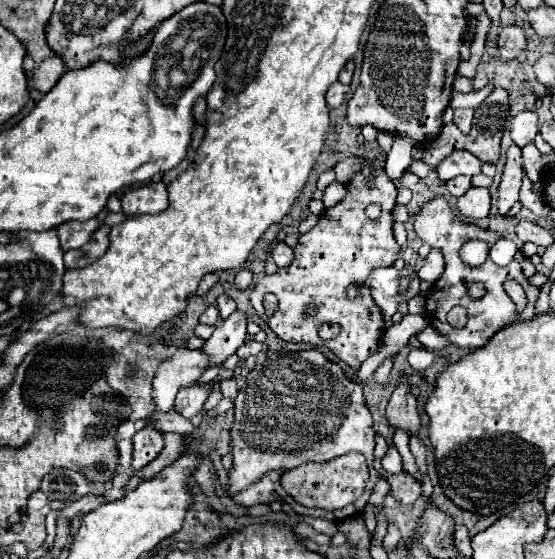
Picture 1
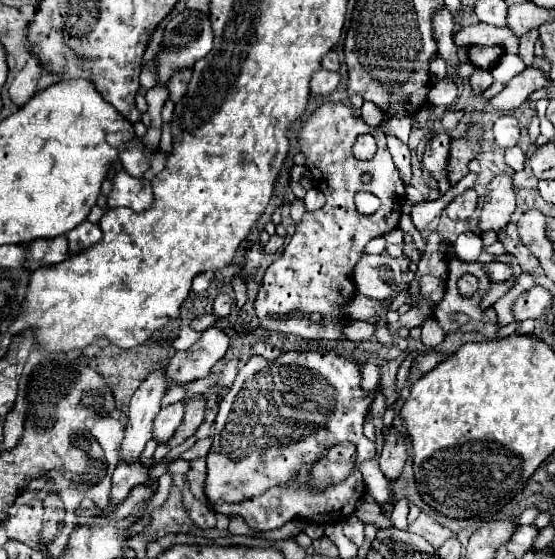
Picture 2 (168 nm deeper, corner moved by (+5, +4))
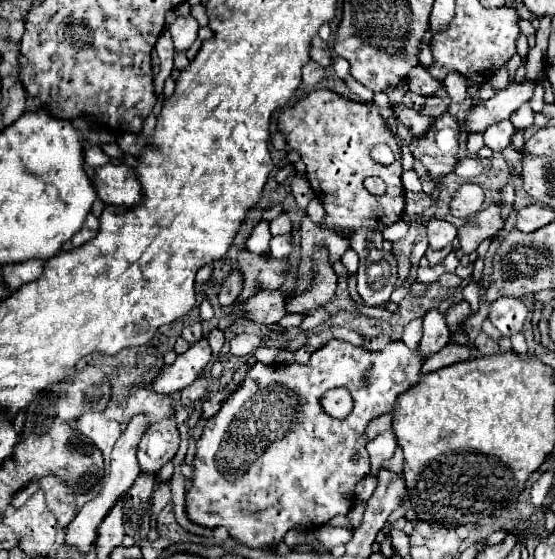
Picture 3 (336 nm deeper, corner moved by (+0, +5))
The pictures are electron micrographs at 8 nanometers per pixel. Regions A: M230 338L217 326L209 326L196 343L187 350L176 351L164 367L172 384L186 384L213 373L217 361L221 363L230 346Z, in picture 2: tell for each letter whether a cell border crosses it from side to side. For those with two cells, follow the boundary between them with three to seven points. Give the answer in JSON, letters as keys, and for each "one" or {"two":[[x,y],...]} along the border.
{"A":"one"}

